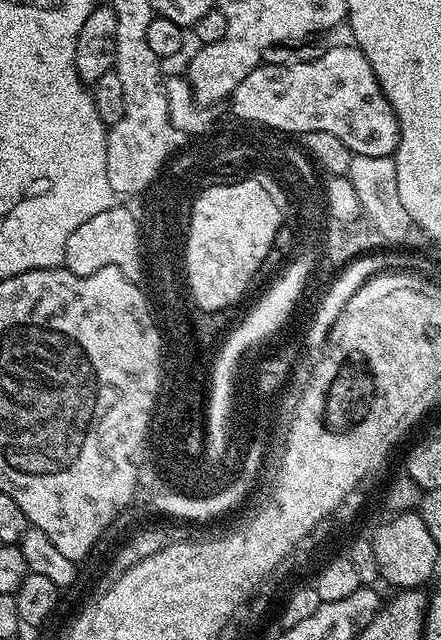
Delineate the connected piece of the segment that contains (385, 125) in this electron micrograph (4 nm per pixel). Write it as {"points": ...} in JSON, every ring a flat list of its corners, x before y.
{"points":[[334,46,328,48,321,57,309,64,289,64,288,66,269,66,260,64,255,67,231,94,229,107,243,122,256,122,271,130,280,130,283,136,302,136,305,132,329,132,346,144,352,155,392,157,399,146,399,121,383,95,377,76,365,60,358,46]]}

